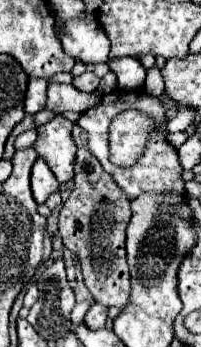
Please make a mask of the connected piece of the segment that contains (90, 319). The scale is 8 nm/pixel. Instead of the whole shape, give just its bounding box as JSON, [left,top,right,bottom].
[85,303,107,329]

